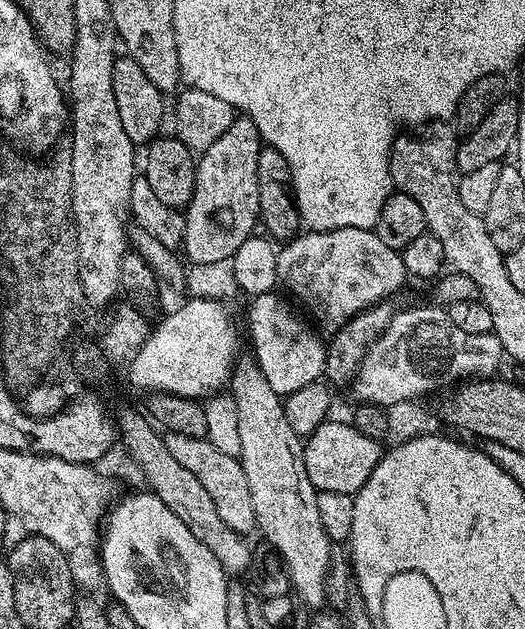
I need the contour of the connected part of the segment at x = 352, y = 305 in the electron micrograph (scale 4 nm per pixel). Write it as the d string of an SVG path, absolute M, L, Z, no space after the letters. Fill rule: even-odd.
M356 227L329 229L323 233L299 232L298 236L290 238L278 249L276 271L281 288L286 288L285 292L295 302L298 300L314 316L313 324L326 335L337 333L340 327L344 327L358 313L363 313L373 305L379 305L380 302L393 298L393 293L408 281L401 252L388 247L374 234L373 229Z

